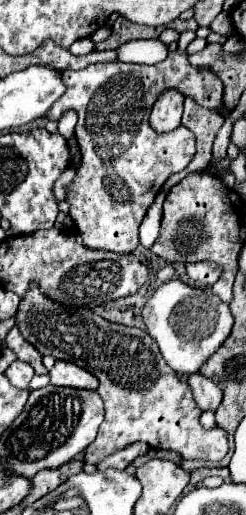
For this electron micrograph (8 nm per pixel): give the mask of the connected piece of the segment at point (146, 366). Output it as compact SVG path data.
M37 286L31 288L19 304L17 326L25 340L41 354L51 354L57 360L71 360L77 366L87 368L99 380L97 392L105 402L105 420L95 442L85 450L85 462L99 464L105 456L111 456L133 442L175 450L185 460L219 462L227 454L225 430L201 428L201 410L193 400L189 384L177 380L145 330L113 324L89 308L73 310L55 304L45 298Z

